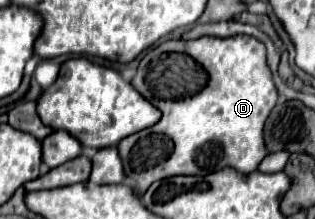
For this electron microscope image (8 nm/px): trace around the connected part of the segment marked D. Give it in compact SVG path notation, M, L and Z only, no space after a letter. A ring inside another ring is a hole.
M233 35L227 39L201 37L195 41L165 41L143 55L131 83L163 113L159 123L119 143L125 175L135 183L139 195L145 193L153 181L175 175L207 175L223 167L253 173L259 169L263 157L267 157L263 127L277 103L277 87L267 63L267 49L255 37Z

